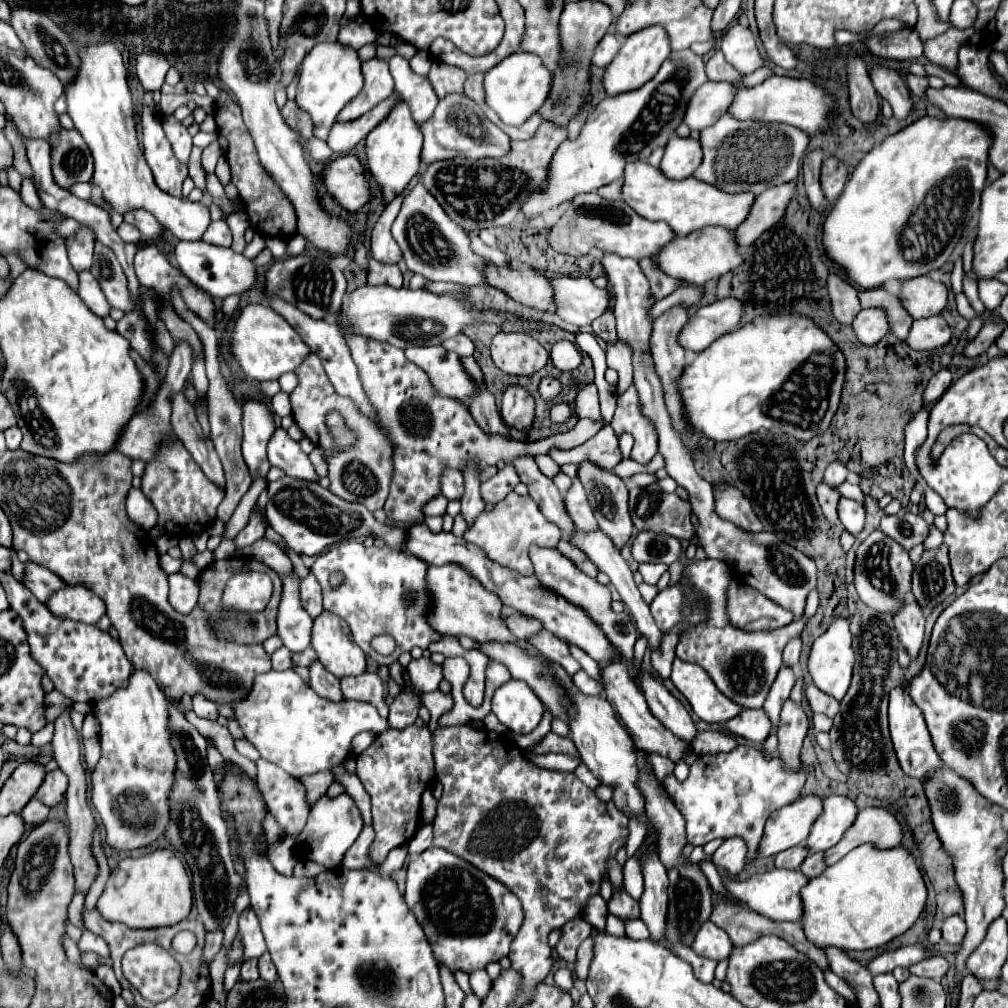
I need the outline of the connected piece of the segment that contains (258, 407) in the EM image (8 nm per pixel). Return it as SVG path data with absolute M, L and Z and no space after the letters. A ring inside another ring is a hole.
M248 402L242 406L242 426L244 426L244 440L242 440L242 454L248 464L252 480L266 478L270 470L270 462L266 458L266 444L276 430L272 412L260 402Z

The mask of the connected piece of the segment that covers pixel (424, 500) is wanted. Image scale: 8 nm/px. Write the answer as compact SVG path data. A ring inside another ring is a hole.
M352 336L346 342L358 366L364 392L376 410L378 424L382 430L386 430L388 440L394 444L392 484L384 512L388 520L400 524L424 524L424 506L440 494L440 476L444 468L464 470L468 460L478 460L476 470L482 474L488 466L496 466L500 460L512 462L524 454L546 454L552 446L574 448L596 436L600 428L608 426L606 420L578 420L570 432L554 434L532 444L518 442L514 438L504 440L504 436L488 436L488 432L480 432L480 426L476 420L472 420L466 404L460 404L460 400L436 396L436 390L432 390L428 384L428 374L422 368L416 368L416 364L404 356L404 350L364 336Z

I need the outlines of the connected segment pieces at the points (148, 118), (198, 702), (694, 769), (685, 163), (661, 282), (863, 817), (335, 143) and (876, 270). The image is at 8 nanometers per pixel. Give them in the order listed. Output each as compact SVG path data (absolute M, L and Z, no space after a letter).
M146 106L142 110L142 148L158 188L182 198L182 182L188 178L188 168L174 156L160 116Z
M192 696L192 708L194 712L200 716L200 718L210 718L210 720L216 720L218 716L218 710L216 710L216 704L204 696Z
M736 746L730 752L720 752L720 754L706 754L706 766L696 762L690 766L690 776L686 782L678 782L674 776L666 778L666 788L676 800L678 810L686 818L686 834L688 842L694 846L704 846L706 842L714 838L742 838L748 846L750 860L758 860L758 850L760 850L760 840L764 836L764 824L768 816L778 810L780 806L786 806L788 802L794 802L800 796L800 790L804 786L804 774L802 772L786 772L780 764L778 758L764 760L762 752L752 748L752 746Z
M674 136L666 144L660 170L672 180L682 180L692 176L692 172L700 166L700 160L702 160L702 148L698 138Z
M644 258L640 260L640 268L644 270L648 282L650 282L650 294L652 294L652 300L662 300L664 296L672 294L678 286L682 286L682 280L676 280L672 276L666 276L664 272L660 272L658 264L652 260L652 258Z
M864 808L844 838L826 850L826 864L832 866L852 848L872 842L876 848L894 848L902 842L902 824L886 808Z
M394 92L390 98L386 98L384 102L380 102L376 108L372 108L372 112L366 112L364 116L352 120L352 122L342 122L338 120L332 126L332 132L328 136L328 146L334 150L334 154L342 156L348 154L360 140L364 140L368 136L368 132L380 124L380 120L386 118L386 114L390 112L390 108L396 104L396 100L400 98L398 92Z
M922 116L918 120L914 120L910 126L902 128L900 132L888 136L880 146L872 148L856 166L856 170L852 172L844 192L840 194L840 198L836 200L832 212L826 216L824 220L824 248L828 252L828 256L840 264L850 280L854 280L860 288L876 288L882 286L888 280L910 280L916 276L924 276L932 270L938 270L940 266L944 266L948 262L948 244L956 244L964 226L972 220L972 216L978 212L980 208L980 194L984 190L984 182L986 182L986 168L988 168L988 148L992 146L992 132L980 124L972 124L972 120L956 120L956 118L936 118L936 116Z

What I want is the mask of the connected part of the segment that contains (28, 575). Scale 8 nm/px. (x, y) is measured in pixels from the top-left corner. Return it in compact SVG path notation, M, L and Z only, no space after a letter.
M24 562L24 578L22 584L32 590L32 594L40 600L46 602L48 596L64 586L64 580L60 580L54 572L50 572L48 568L42 568L40 564L34 562Z

